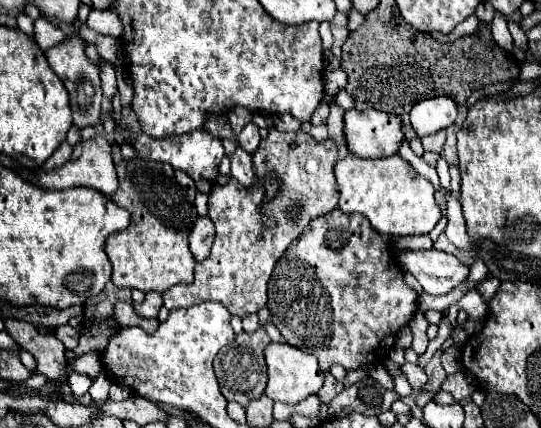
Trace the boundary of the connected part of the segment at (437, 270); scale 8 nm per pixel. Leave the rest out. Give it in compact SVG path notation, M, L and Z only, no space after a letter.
M437 249L403 251L399 253L399 263L415 275L425 293L435 297L447 295L469 277L469 267L459 257Z

